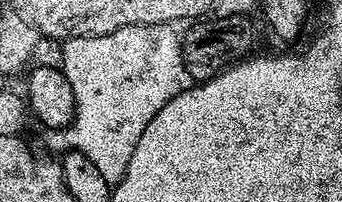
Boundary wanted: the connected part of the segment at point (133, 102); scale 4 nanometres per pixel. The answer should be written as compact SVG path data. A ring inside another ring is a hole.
M170 23L155 25L124 25L114 33L99 37L68 38L63 43L59 66L73 90L75 112L67 128L50 130L43 135L44 144L55 154L66 150L83 153L99 169L111 186L120 182L126 172L129 156L142 135L143 128L158 114L159 108L193 84L186 65L183 64L180 33Z

